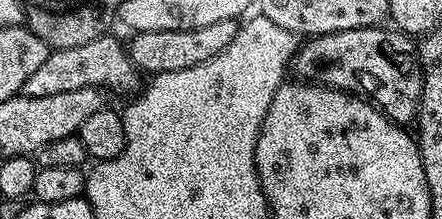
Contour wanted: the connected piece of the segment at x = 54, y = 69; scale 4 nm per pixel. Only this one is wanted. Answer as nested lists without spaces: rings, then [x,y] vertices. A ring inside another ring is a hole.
[[[111,36],[98,37],[81,47],[48,52],[45,63],[41,63],[41,67],[37,67],[36,73],[26,81],[23,93],[29,97],[61,95],[61,91],[77,91],[77,87],[92,85],[94,89],[110,91],[112,94],[113,92],[134,94],[140,88],[140,70],[136,69],[131,61],[124,42],[121,43]]]

